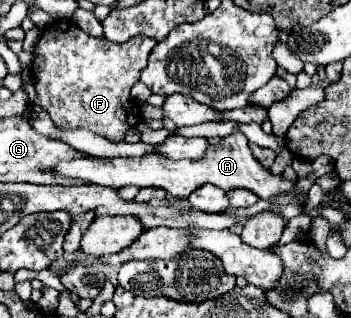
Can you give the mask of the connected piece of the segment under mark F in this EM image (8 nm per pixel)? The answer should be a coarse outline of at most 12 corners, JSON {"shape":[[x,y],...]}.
{"shape":[[62,19],[34,47],[40,105],[62,129],[122,141],[156,39],[112,43]]}

